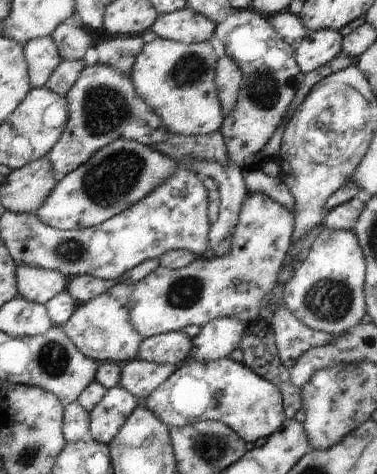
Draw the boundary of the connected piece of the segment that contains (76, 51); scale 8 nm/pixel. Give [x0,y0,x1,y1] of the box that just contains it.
[50,23,94,61]

